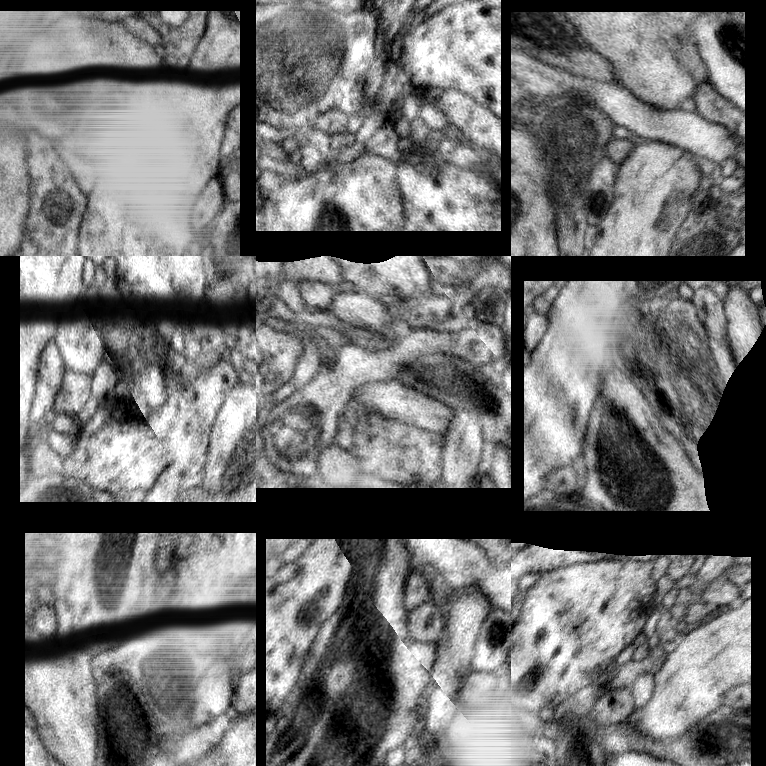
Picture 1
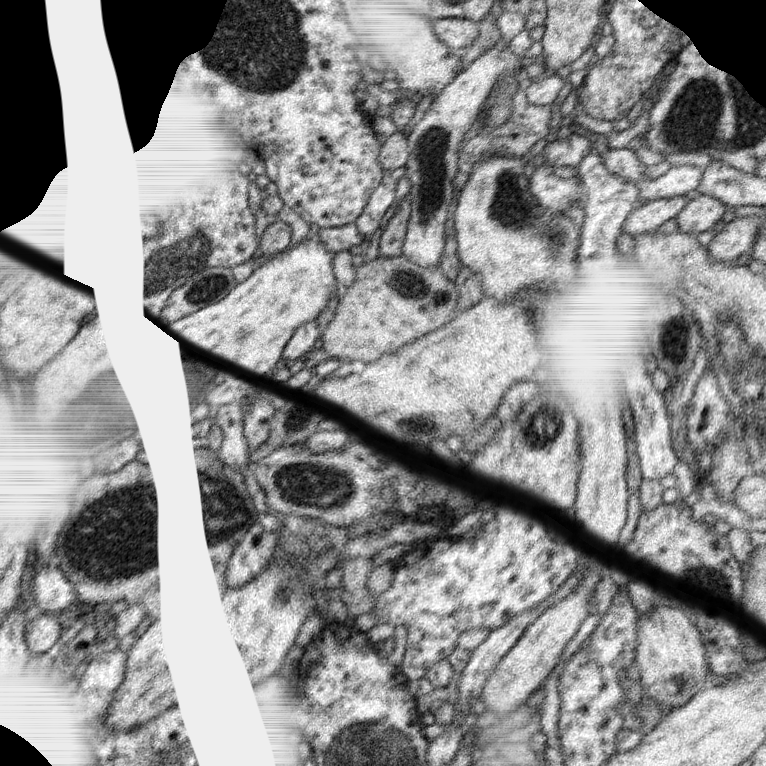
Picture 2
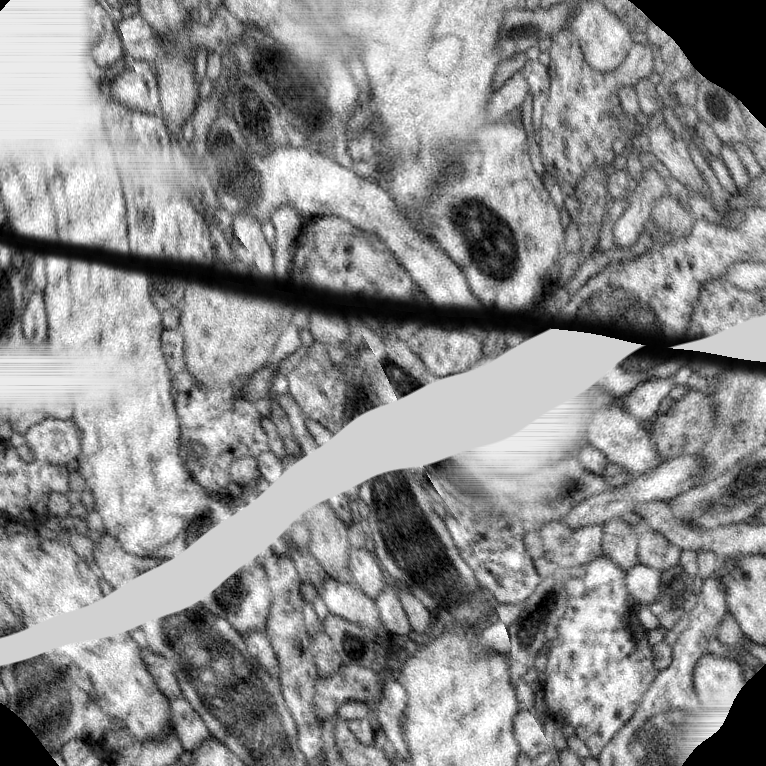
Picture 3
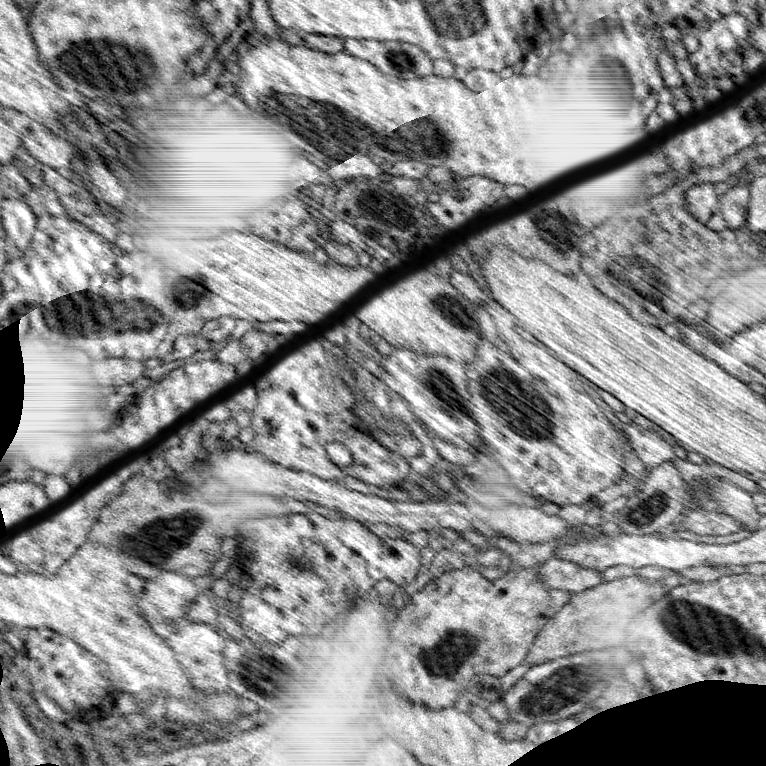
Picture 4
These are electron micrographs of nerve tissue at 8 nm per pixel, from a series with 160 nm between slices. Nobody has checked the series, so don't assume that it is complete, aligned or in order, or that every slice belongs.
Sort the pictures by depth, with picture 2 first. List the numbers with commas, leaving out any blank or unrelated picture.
2, 4, 1, 3

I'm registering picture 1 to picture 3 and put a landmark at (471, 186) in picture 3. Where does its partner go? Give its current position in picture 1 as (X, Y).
(94, 567)

